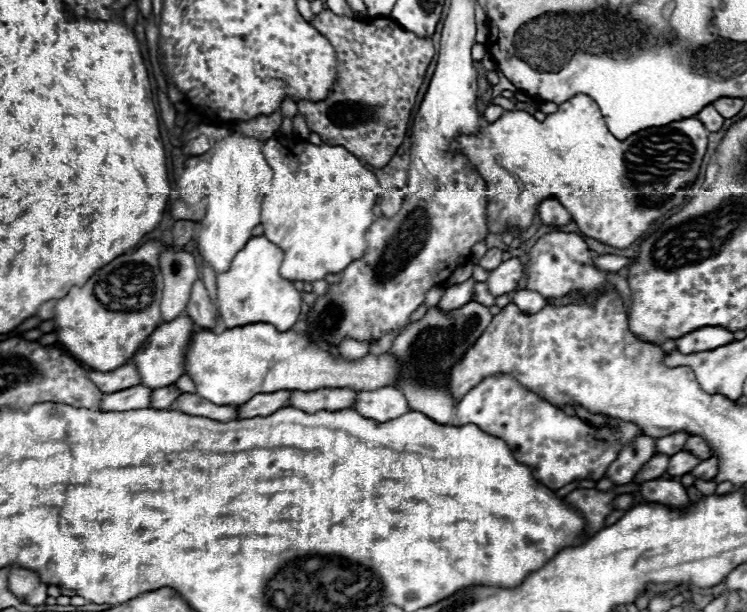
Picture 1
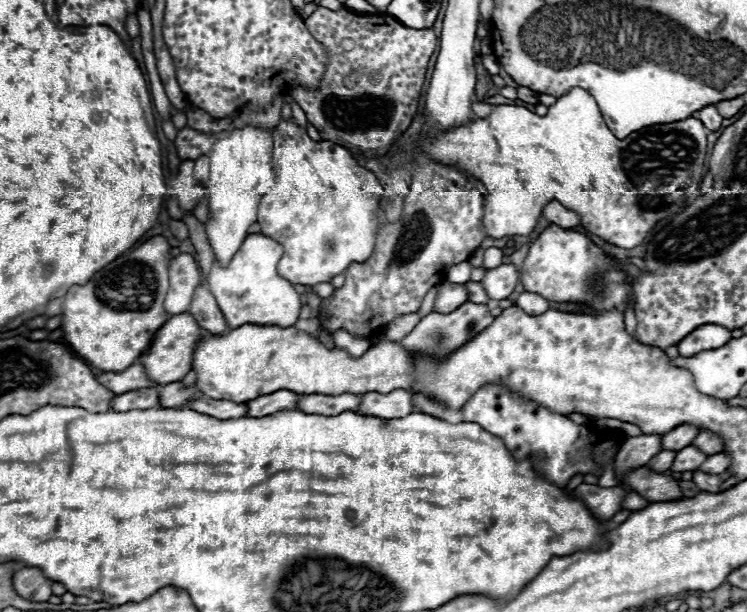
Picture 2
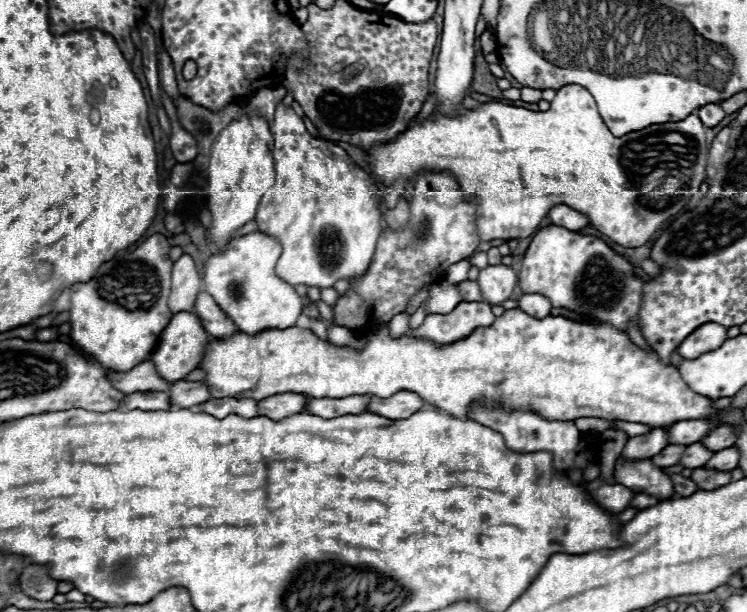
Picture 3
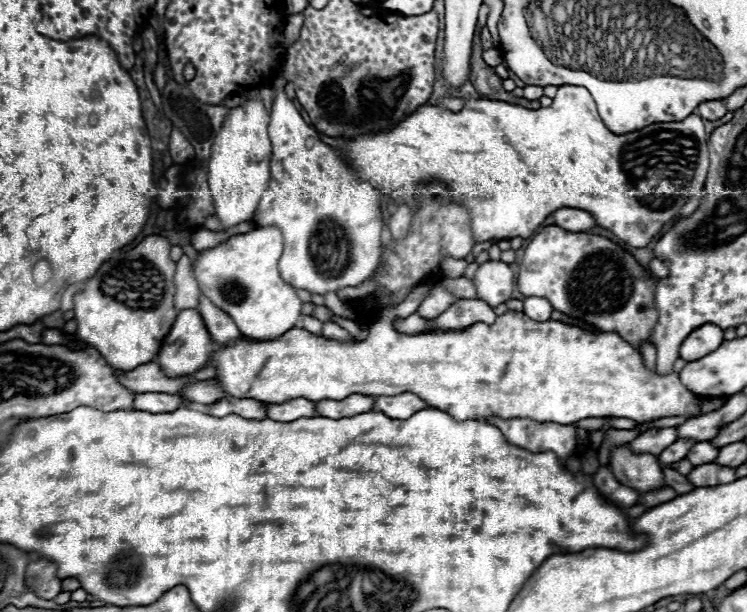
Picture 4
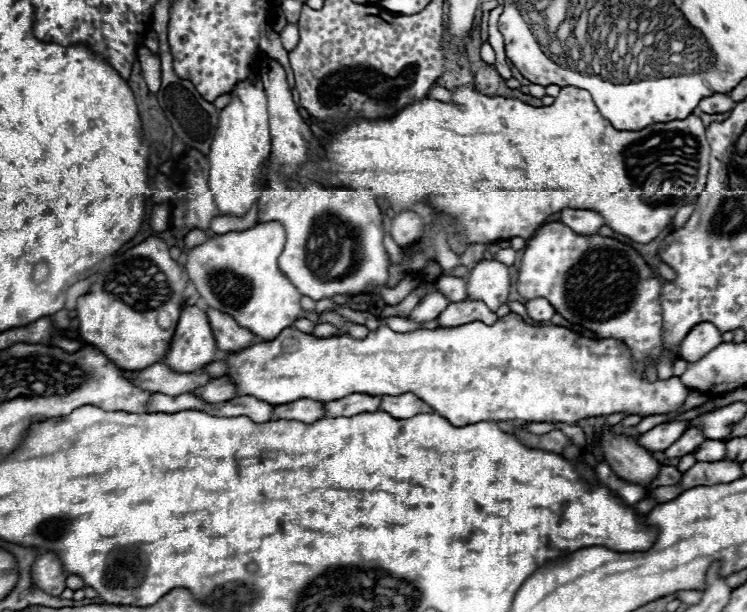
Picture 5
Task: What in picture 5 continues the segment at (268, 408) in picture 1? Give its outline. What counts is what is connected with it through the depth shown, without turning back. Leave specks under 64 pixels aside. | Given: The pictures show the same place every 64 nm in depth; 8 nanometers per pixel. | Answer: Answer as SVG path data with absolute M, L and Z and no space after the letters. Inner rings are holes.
M294 400L292 404L280 404L274 412L276 420L300 420L300 422L316 422L326 416L324 408L316 400Z

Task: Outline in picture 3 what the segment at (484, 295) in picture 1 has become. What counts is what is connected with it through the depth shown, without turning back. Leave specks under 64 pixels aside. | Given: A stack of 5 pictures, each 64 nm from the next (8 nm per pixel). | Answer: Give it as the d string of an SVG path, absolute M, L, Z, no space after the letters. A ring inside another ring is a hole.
M464 280L464 282L458 284L458 288L460 288L460 294L462 294L462 298L464 298L466 302L484 302L484 298L482 298L482 294L480 294L480 286L478 286L476 282Z

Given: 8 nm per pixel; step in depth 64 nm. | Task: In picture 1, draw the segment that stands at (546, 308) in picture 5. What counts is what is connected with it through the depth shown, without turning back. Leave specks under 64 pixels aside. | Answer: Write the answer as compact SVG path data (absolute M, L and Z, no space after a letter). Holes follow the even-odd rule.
M524 288L524 290L518 290L518 292L514 294L514 304L516 304L522 312L534 314L534 312L540 312L540 310L548 304L548 300L542 298L538 292Z

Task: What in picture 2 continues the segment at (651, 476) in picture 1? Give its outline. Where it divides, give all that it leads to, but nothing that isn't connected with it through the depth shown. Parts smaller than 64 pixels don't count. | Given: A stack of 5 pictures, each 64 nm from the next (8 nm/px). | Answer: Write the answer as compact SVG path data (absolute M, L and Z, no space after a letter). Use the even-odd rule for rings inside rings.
M662 450L662 452L658 452L648 464L646 464L646 468L650 470L650 472L656 472L656 474L660 474L660 472L664 472L664 470L668 470L670 466L672 466L672 462L674 462L674 456L676 456L676 452L668 452L668 450Z

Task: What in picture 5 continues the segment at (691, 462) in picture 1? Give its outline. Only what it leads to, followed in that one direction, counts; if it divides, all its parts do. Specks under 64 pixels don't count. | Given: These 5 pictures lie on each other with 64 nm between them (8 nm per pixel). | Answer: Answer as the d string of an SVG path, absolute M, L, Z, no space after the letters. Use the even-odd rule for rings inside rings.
M704 440L704 444L700 444L700 448L696 448L694 458L696 458L696 462L718 462L724 458L724 450L726 450L724 442Z

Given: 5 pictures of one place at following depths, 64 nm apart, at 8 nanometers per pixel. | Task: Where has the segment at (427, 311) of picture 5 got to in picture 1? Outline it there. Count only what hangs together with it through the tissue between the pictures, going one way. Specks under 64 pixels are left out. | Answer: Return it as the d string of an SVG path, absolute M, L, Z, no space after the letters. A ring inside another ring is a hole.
M470 278L462 284L454 284L454 286L448 286L442 294L442 300L440 300L440 308L442 310L454 310L454 308L460 308L464 304L468 304L472 300L472 294L474 294L474 284L476 280Z

